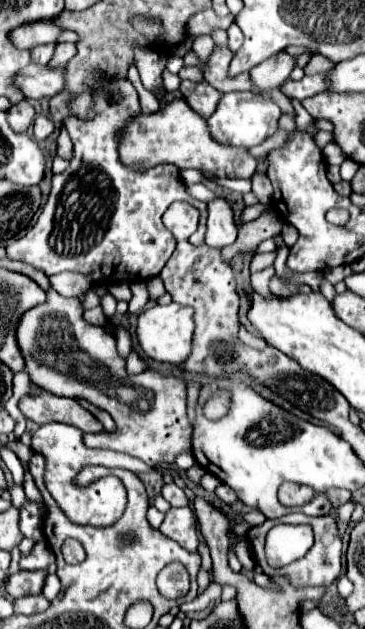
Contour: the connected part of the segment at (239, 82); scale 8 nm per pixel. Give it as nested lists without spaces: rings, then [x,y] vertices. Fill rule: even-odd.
[[[215,47],[213,55],[209,57],[207,65],[209,69],[203,71],[205,81],[209,81],[213,87],[217,87],[221,93],[229,93],[229,91],[255,91],[253,83],[249,83],[249,73],[241,73],[235,77],[229,77],[229,63],[231,63],[231,51],[229,49],[221,49]]]

